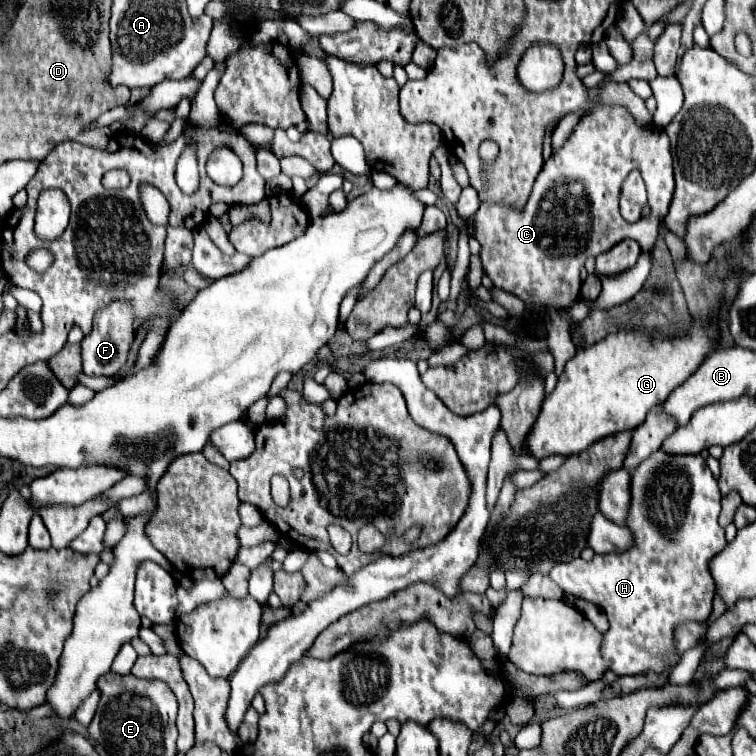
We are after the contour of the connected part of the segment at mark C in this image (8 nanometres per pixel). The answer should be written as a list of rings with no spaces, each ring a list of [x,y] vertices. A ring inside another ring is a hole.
[[[598,107],[598,111],[580,119],[574,127],[570,139],[562,149],[544,163],[532,193],[526,205],[518,211],[514,207],[502,207],[502,203],[482,203],[476,211],[476,239],[482,245],[482,269],[494,285],[502,291],[508,291],[522,301],[540,303],[546,307],[562,309],[578,299],[580,289],[580,271],[588,257],[596,257],[622,239],[634,239],[640,243],[644,253],[650,253],[658,235],[658,219],[668,213],[668,205],[674,193],[674,175],[672,175],[672,155],[670,141],[662,127],[650,125],[646,129],[638,127],[630,113],[624,107]],[[632,169],[640,169],[650,203],[650,217],[642,217],[638,223],[628,223],[620,215],[620,191],[626,175]]]

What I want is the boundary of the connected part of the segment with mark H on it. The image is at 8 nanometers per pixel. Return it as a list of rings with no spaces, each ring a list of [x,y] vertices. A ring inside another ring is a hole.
[[[656,451],[652,457],[648,457],[646,461],[640,463],[640,467],[634,471],[632,475],[632,505],[630,505],[630,517],[628,517],[628,527],[632,529],[632,533],[636,535],[636,543],[634,549],[628,549],[624,553],[610,553],[610,555],[596,555],[592,561],[582,563],[582,559],[572,559],[570,563],[558,563],[554,565],[554,569],[550,571],[550,579],[554,583],[558,583],[566,595],[576,595],[582,597],[594,605],[598,605],[608,621],[610,621],[610,629],[604,633],[602,637],[602,657],[610,663],[610,669],[618,675],[638,675],[638,673],[648,673],[648,671],[656,671],[662,673],[666,669],[672,669],[680,659],[674,653],[672,647],[672,631],[676,627],[676,623],[684,623],[684,621],[706,621],[710,611],[712,611],[712,597],[714,597],[714,581],[708,573],[708,561],[720,553],[726,547],[726,537],[724,537],[724,527],[720,527],[718,523],[718,515],[720,515],[720,489],[716,479],[712,477],[710,469],[704,467],[706,461],[700,455],[666,455],[664,451]]]

